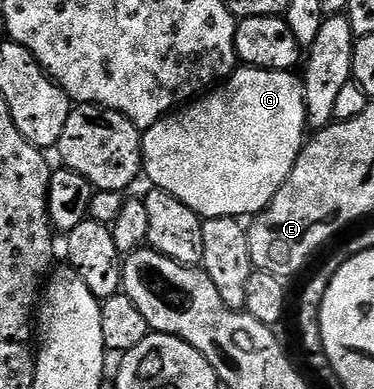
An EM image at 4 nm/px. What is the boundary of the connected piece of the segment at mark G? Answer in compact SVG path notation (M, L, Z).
M238 66L228 79L214 86L208 93L194 98L184 110L174 110L155 125L144 128L141 157L144 174L149 174L153 182L150 184L183 201L183 205L200 215L202 220L260 215L275 197L275 193L279 193L283 181L287 181L297 154L307 142L302 80L295 76L293 71L268 71L262 67Z

